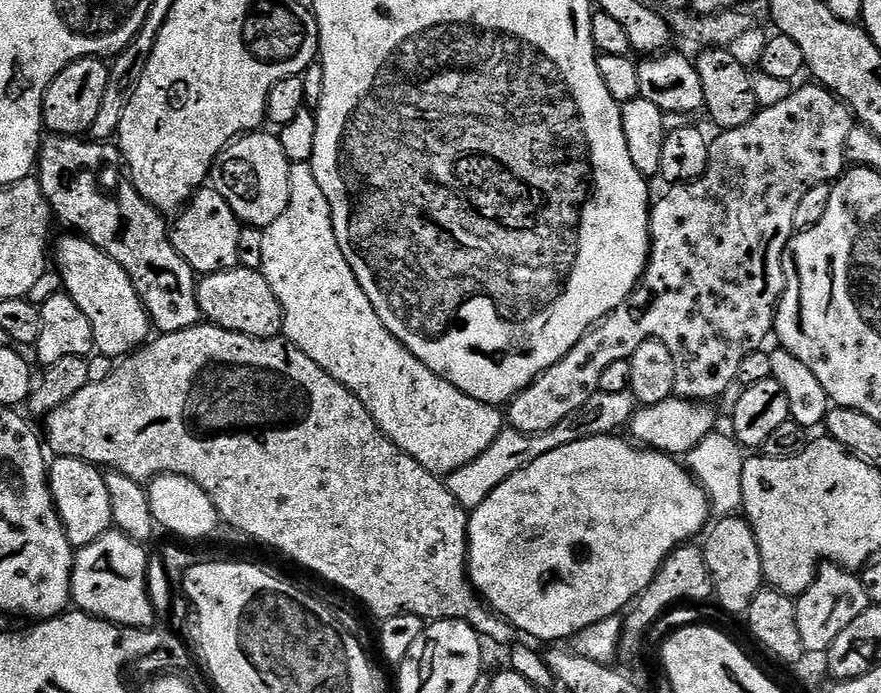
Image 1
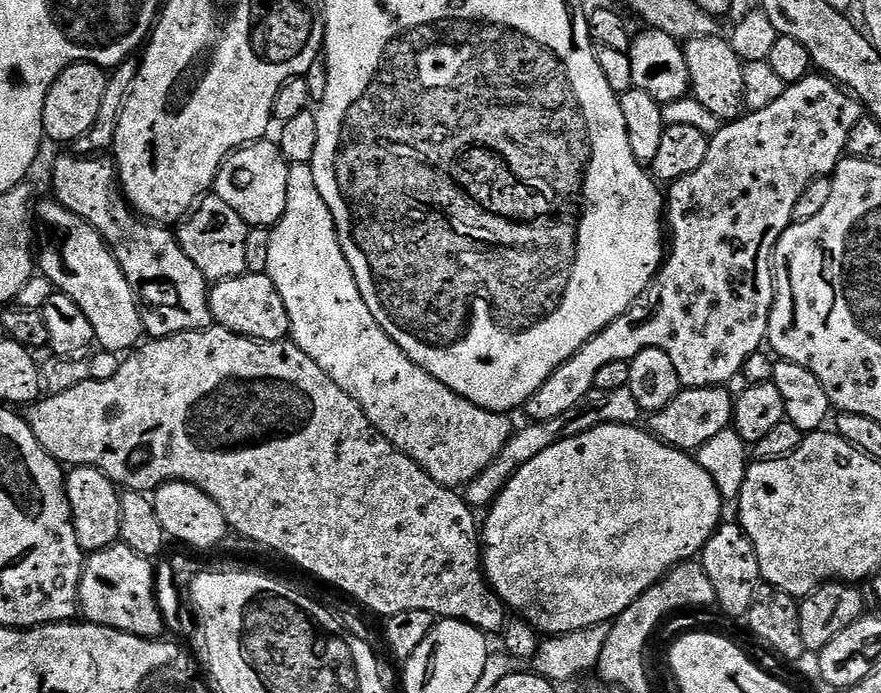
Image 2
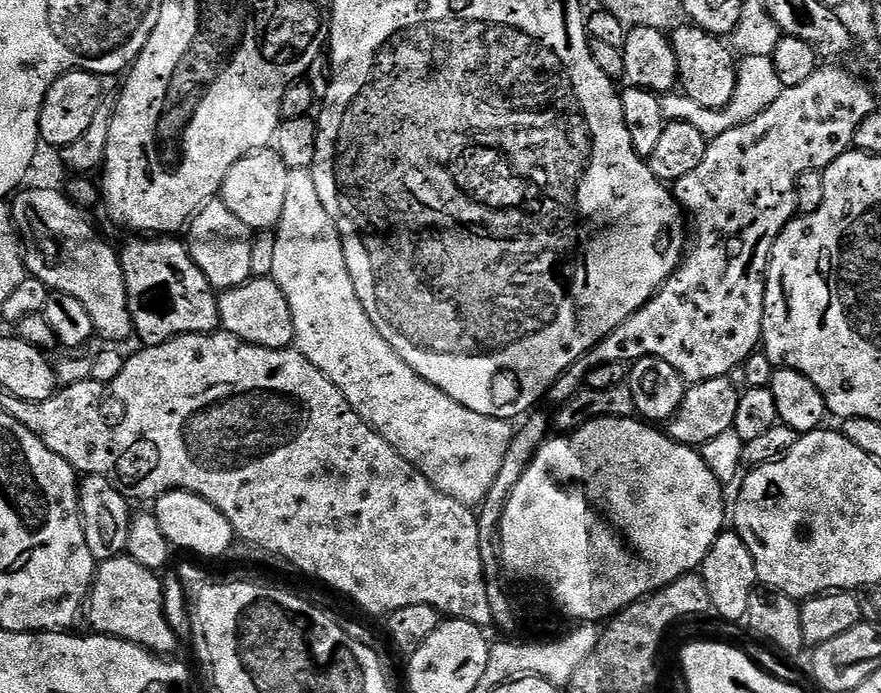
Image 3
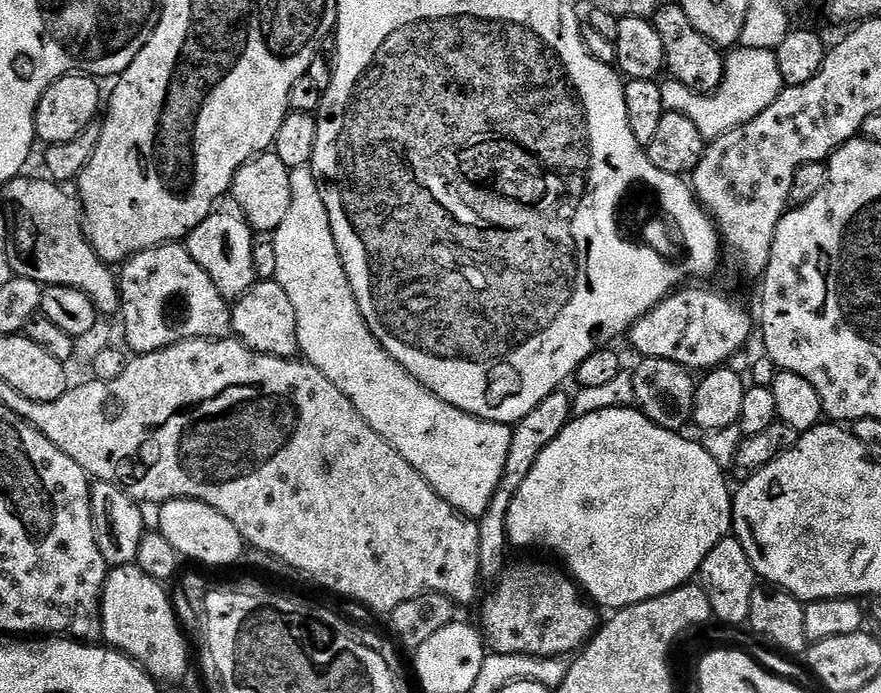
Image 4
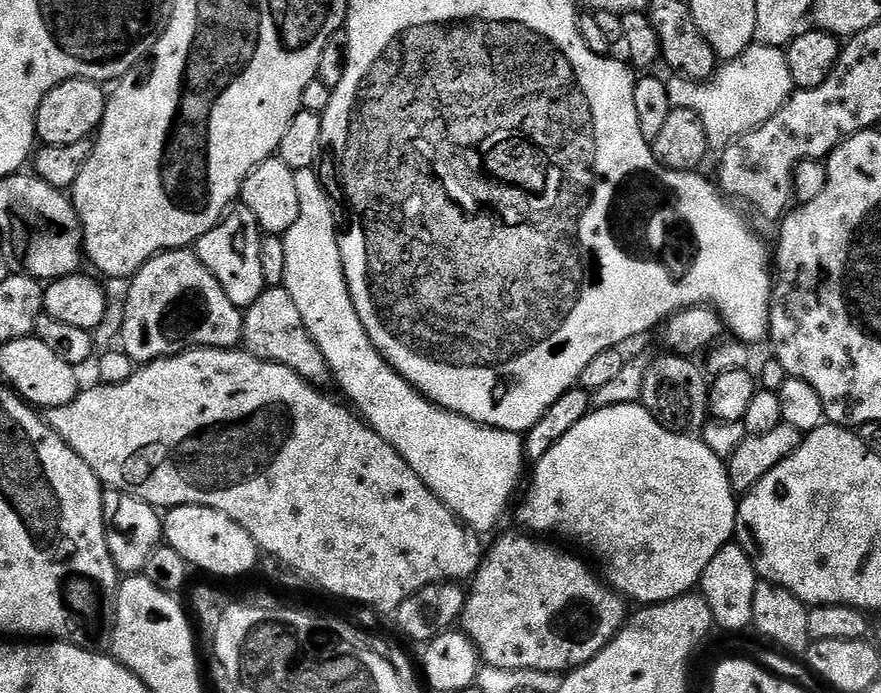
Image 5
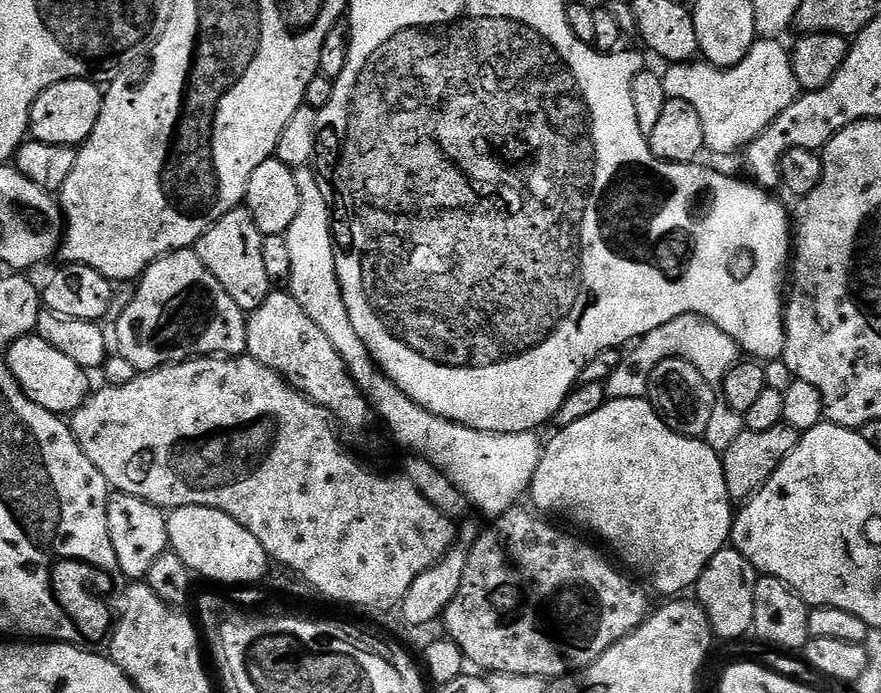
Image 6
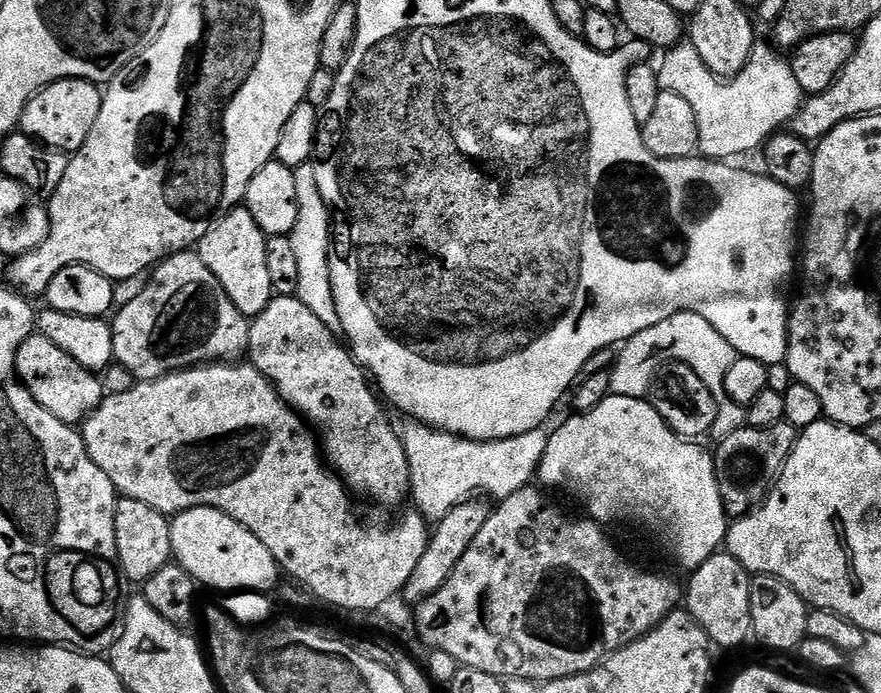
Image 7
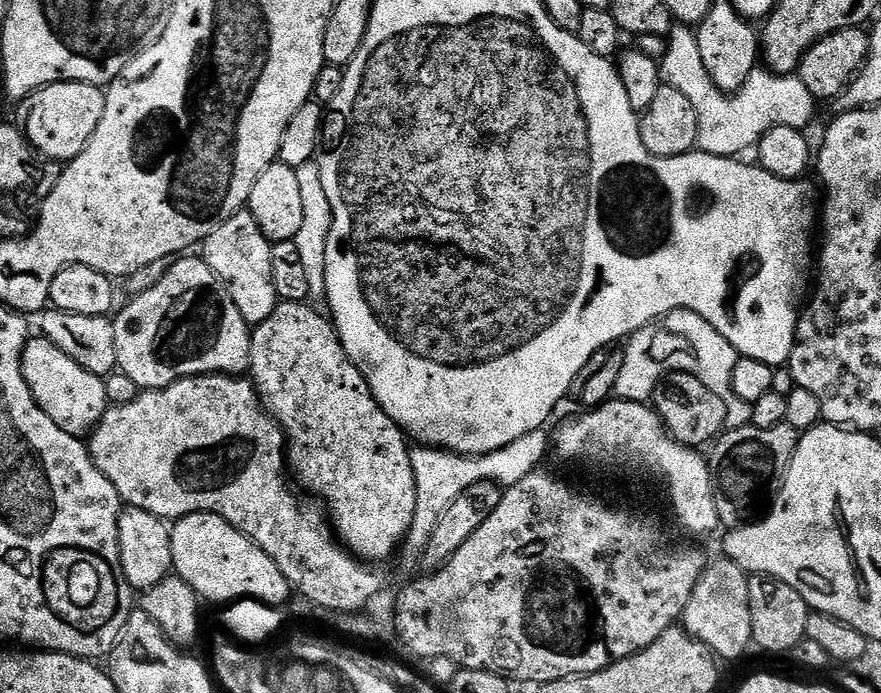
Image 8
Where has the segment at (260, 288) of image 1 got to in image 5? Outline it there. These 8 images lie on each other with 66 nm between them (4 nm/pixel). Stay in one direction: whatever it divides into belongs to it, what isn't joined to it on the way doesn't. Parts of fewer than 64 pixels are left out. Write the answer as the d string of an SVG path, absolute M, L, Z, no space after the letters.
M282 286L265 287L263 294L244 312L243 343L246 345L247 351L258 357L259 360L269 360L275 364L290 366L290 370L297 372L310 384L320 386L323 385L324 379L326 381L329 379L328 363L322 350L318 350L315 342L308 337L308 331L302 322L302 314L298 314L298 306L294 306L290 294Z

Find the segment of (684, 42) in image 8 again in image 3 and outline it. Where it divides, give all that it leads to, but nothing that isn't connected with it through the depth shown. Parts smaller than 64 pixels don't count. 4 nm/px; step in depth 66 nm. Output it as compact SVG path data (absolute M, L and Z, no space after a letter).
M744 56L736 69L734 98L730 98L730 102L725 108L710 109L706 106L698 106L698 102L694 102L694 98L676 90L661 95L660 105L665 121L690 122L690 126L702 130L704 136L711 138L718 134L726 134L726 130L734 130L734 126L742 126L746 122L750 122L750 118L758 118L758 114L762 114L762 110L766 110L766 106L770 106L774 102L774 98L778 98L780 91L782 89L771 56Z

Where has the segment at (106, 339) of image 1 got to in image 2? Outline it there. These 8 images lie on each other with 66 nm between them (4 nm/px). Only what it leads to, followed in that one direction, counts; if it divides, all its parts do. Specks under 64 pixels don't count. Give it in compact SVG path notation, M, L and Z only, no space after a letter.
M55 199L35 205L38 221L38 268L53 289L78 302L78 310L90 318L95 343L105 352L128 354L141 343L144 323L136 305L130 282L118 266L108 244L78 214L66 210Z

